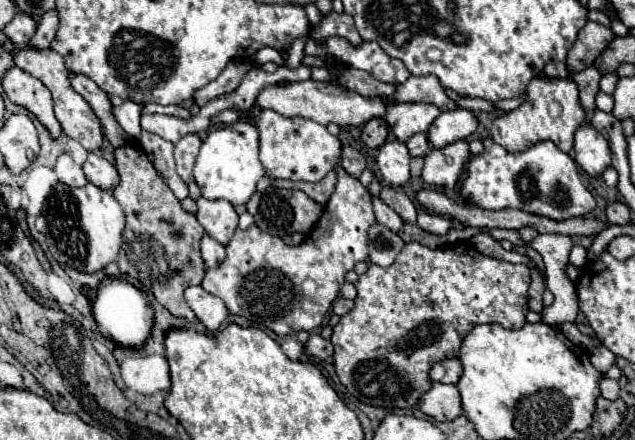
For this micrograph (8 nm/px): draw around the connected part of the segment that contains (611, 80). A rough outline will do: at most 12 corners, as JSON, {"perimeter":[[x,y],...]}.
{"perimeter":[[608,72],[602,76],[600,90],[612,94],[618,84],[618,74]]}

